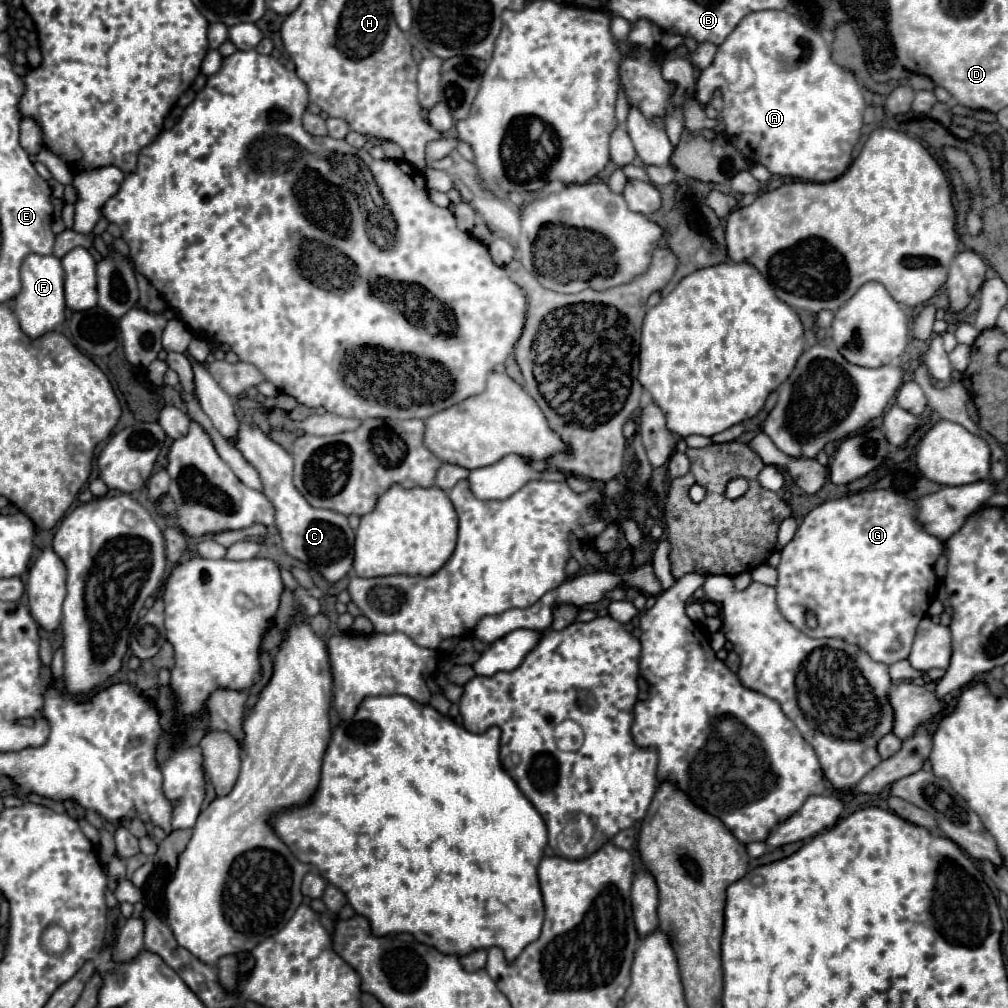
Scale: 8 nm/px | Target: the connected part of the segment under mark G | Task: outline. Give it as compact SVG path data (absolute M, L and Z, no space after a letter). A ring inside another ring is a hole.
M862 490L816 506L780 552L776 592L782 616L810 638L842 638L860 646L876 662L890 666L908 658L916 628L936 594L934 564L944 548L938 538L918 526L914 516L914 500L890 490ZM808 612L816 616L816 628L806 626Z

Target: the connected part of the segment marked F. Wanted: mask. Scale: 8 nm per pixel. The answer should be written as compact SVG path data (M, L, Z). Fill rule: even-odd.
M30 254L26 256L22 268L22 290L14 300L14 314L20 322L20 328L26 336L40 338L48 332L52 332L56 326L60 326L66 320L66 304L64 304L64 272L60 266L60 260L56 256L40 256Z

